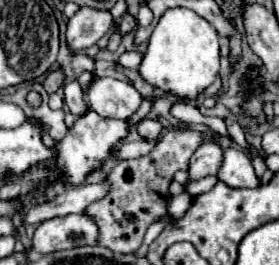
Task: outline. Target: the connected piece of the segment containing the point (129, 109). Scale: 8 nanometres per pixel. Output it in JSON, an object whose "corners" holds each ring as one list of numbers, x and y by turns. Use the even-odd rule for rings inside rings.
{"corners":[[110,77,94,79,86,99,88,105,106,119,128,119,142,103,140,93,128,81]]}

